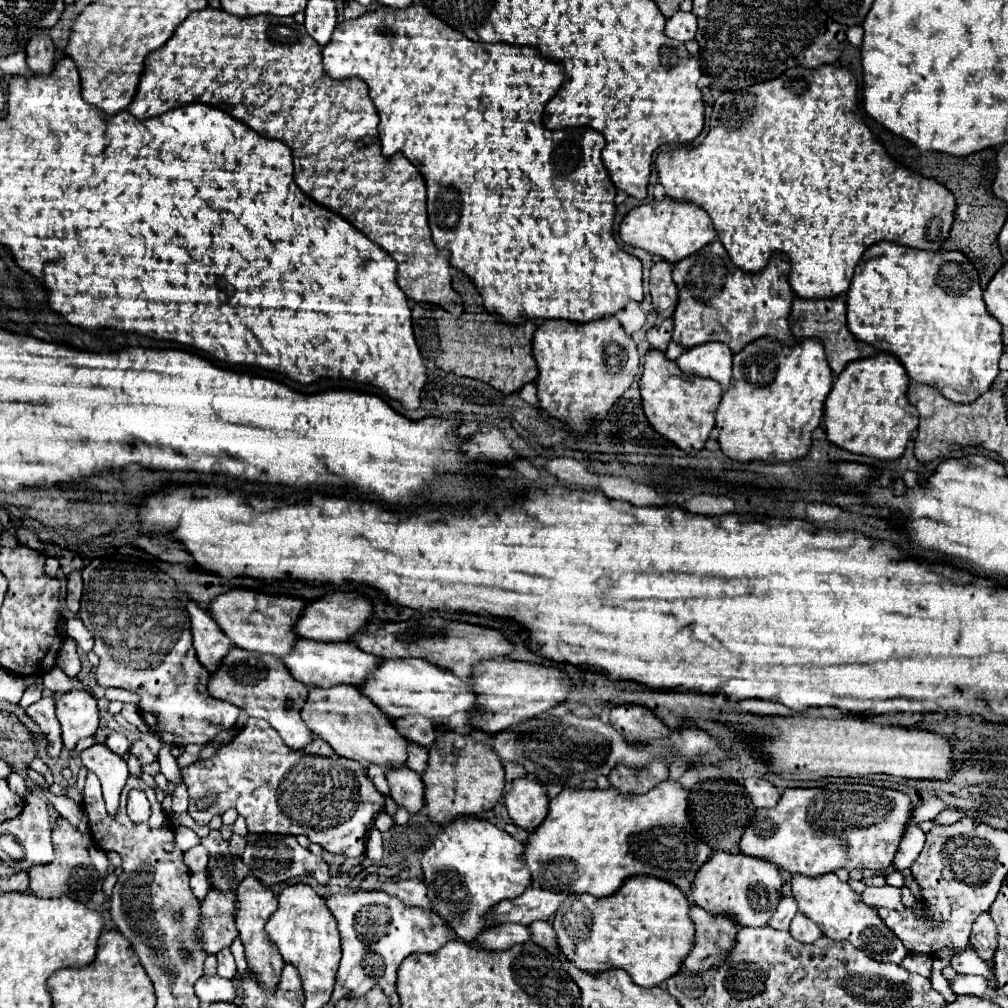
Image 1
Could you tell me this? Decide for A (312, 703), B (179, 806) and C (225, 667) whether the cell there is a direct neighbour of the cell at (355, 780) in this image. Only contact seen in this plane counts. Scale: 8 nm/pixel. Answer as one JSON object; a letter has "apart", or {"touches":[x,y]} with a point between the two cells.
{"A":{"touches":[336,752]},"B":{"touches":[188,796]},"C":{"touches":[283,739]}}

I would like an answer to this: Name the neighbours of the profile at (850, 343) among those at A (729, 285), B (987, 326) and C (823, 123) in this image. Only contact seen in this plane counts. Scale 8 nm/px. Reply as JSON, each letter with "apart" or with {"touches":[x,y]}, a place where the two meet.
{"A":{"touches":[788,320]},"B":{"touches":[852,332]},"C":{"touches":[818,298]}}

